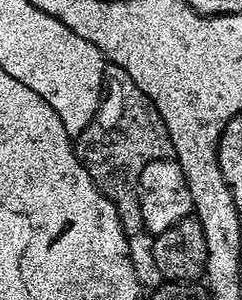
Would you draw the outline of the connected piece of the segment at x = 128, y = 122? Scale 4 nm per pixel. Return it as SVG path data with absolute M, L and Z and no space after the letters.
M114 65L104 66L103 97L95 110L93 121L89 121L86 129L77 136L74 145L85 173L89 173L97 189L101 189L105 197L109 197L113 209L117 209L117 217L121 221L121 229L125 229L131 259L135 262L135 271L140 280L156 278L151 252L153 236L141 217L139 178L141 169L145 169L149 161L172 158L175 150L161 113L157 113L151 98L137 89L133 77L129 77L125 69Z

